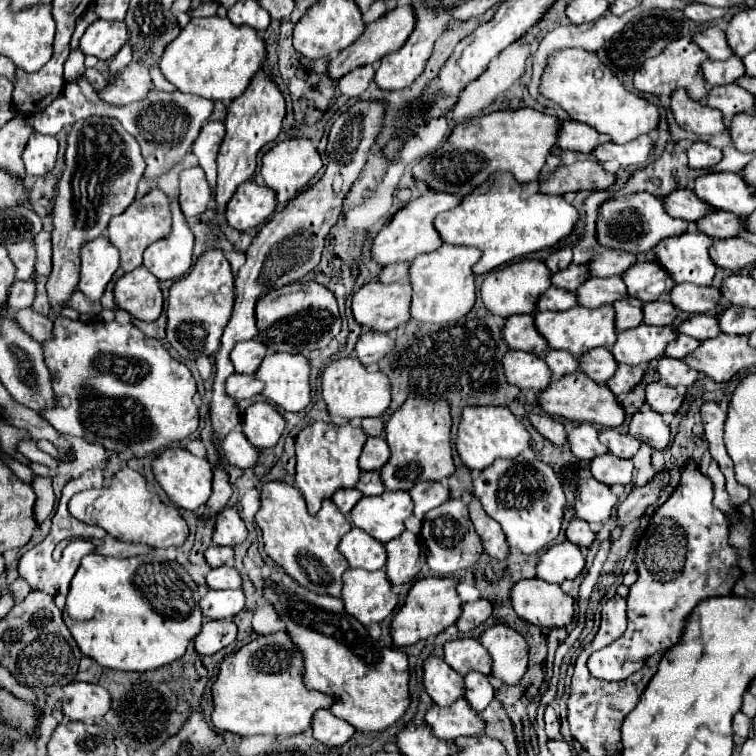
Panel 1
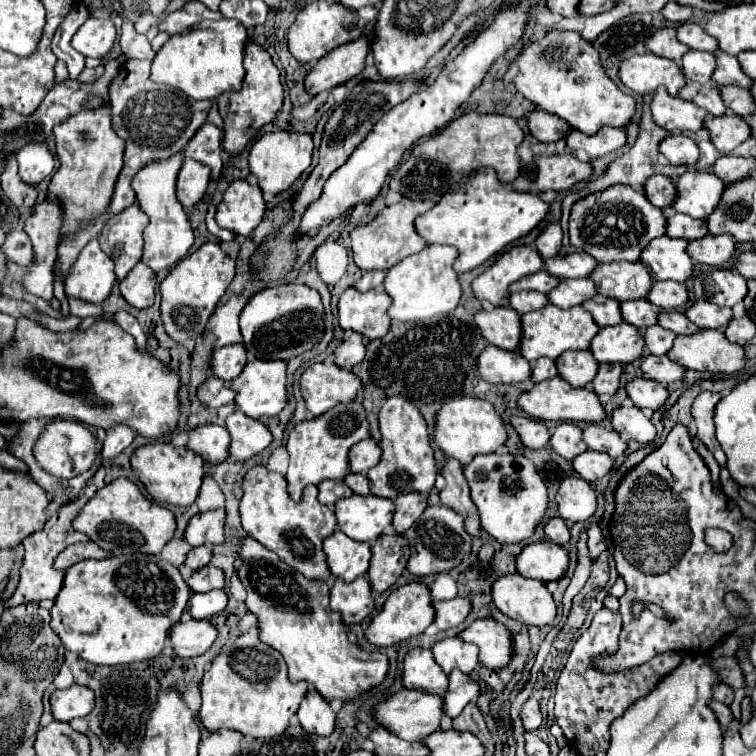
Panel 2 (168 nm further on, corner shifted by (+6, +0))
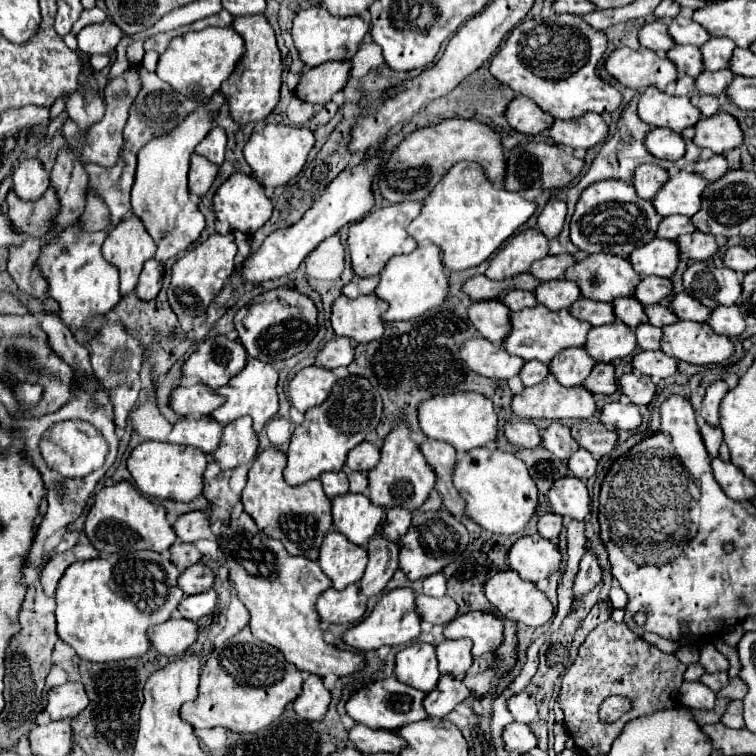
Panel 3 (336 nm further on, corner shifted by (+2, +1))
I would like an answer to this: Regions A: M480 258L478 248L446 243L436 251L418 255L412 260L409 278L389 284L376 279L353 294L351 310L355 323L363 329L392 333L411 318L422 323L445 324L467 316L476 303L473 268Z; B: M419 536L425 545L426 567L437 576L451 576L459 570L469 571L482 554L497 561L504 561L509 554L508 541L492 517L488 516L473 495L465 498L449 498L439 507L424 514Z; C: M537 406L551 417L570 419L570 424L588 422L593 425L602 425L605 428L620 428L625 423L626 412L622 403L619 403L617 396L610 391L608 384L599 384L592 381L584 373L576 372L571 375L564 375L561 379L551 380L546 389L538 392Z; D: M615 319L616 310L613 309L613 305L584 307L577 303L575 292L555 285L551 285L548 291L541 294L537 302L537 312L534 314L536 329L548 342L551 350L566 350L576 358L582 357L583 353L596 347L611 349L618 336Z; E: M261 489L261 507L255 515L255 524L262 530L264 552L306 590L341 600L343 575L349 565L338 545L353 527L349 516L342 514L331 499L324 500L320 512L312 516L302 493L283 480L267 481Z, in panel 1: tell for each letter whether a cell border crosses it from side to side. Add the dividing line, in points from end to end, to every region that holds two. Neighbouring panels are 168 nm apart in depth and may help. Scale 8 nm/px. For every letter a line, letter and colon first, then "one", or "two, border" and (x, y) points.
A: two, border (409, 278), (412, 290), (409, 307), (411, 317)
B: two, border (464, 499), (468, 515), (480, 539), (483, 553)
C: one
D: two, border (578, 304), (565, 310), (544, 309), (537, 311)
E: one

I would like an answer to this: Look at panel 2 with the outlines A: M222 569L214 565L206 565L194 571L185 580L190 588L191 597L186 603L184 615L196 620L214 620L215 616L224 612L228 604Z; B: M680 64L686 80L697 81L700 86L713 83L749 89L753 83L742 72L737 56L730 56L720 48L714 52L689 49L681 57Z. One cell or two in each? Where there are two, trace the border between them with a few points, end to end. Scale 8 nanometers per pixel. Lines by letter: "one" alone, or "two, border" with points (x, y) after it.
A: two, border (222, 589), (213, 588), (205, 592), (191, 592)
B: two, border (713, 52), (712, 54), (716, 59), (716, 67), (710, 79), (712, 82)

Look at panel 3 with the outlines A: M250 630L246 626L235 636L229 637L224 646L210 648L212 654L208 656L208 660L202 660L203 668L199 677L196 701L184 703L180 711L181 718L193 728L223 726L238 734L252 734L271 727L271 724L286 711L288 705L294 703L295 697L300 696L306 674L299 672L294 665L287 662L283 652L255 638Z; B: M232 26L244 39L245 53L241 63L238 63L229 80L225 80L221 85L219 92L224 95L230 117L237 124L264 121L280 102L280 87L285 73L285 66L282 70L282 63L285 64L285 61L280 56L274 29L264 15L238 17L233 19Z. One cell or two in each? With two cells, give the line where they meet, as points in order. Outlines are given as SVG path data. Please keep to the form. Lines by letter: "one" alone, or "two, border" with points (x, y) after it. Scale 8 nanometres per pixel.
A: one
B: one

